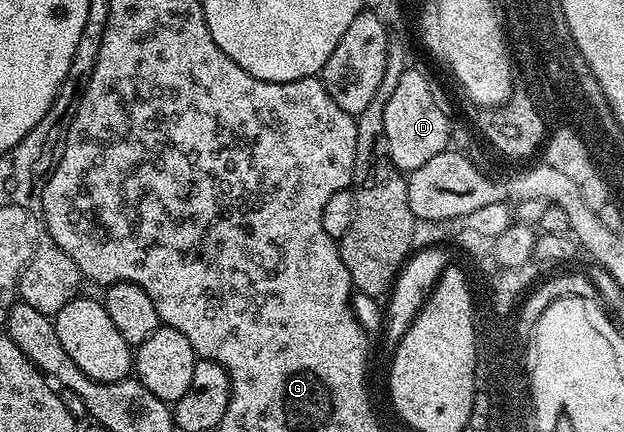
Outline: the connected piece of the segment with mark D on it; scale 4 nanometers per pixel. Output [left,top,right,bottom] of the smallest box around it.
[384,69,452,173]

